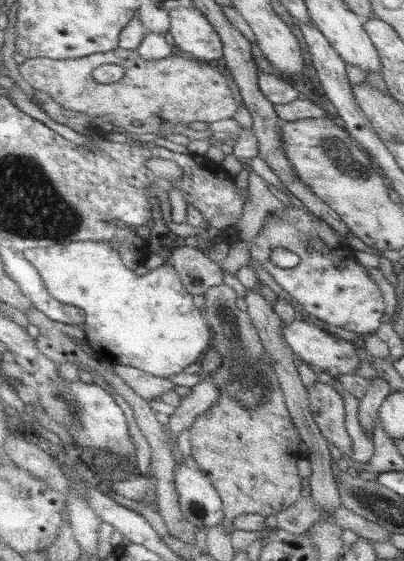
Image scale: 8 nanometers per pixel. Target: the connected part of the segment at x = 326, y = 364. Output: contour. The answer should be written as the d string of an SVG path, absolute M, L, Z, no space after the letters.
M300 317L294 322L284 322L282 332L286 344L292 349L293 354L300 356L303 362L324 370L326 374L332 377L337 378L341 374L355 374L358 366L360 366L360 359L356 355L353 342L320 329Z

